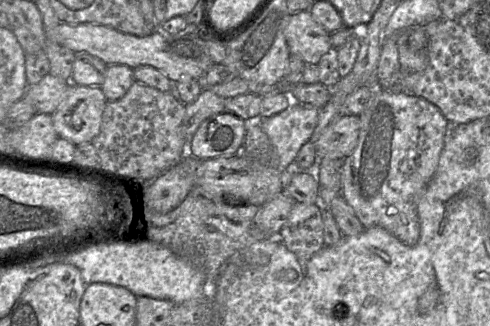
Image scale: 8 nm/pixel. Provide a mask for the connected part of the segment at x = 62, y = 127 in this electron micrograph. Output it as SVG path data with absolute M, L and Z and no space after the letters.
M69 82L66 97L51 115L58 136L74 145L91 142L100 131L107 102L100 87Z

